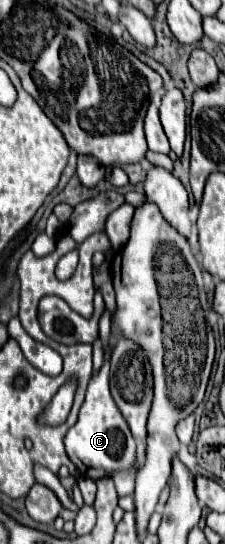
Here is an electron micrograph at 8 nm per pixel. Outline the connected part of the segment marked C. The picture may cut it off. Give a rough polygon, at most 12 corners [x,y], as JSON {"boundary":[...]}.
{"boundary":[[111,348],[91,376],[65,448],[81,476],[135,464],[135,440],[109,387]]}

